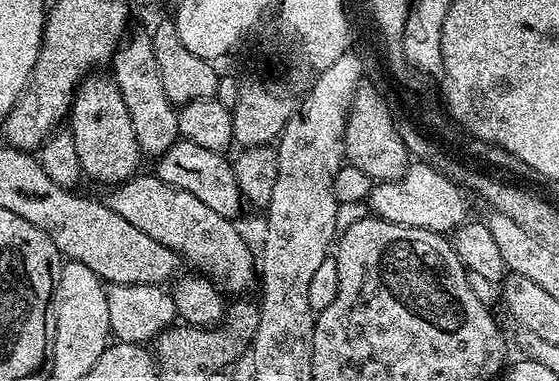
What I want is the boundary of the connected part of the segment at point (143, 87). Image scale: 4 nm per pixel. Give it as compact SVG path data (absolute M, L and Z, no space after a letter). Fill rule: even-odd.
M149 34L134 35L123 42L114 53L112 78L118 84L118 91L128 105L132 117L132 129L136 129L138 150L143 156L163 155L173 143L178 142L178 111L171 103L168 93L164 93L164 81L160 81L160 65L156 65L154 41Z

